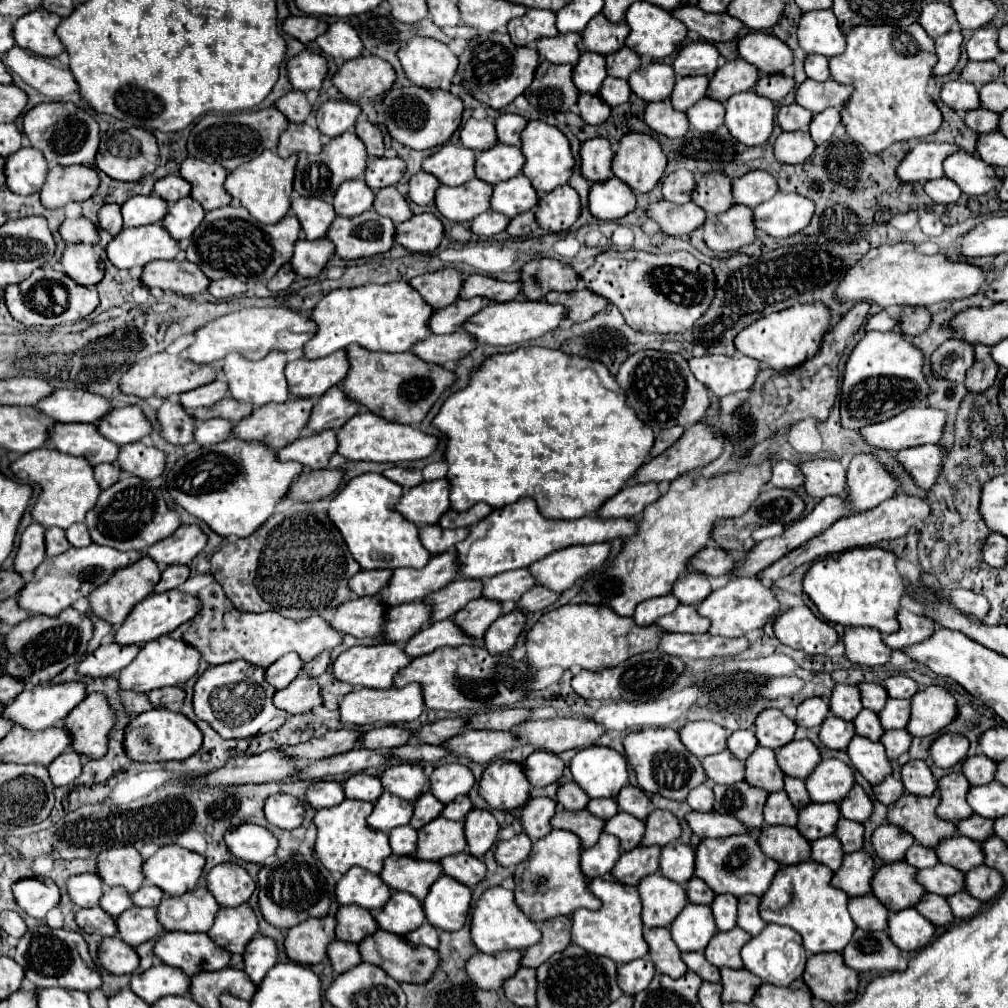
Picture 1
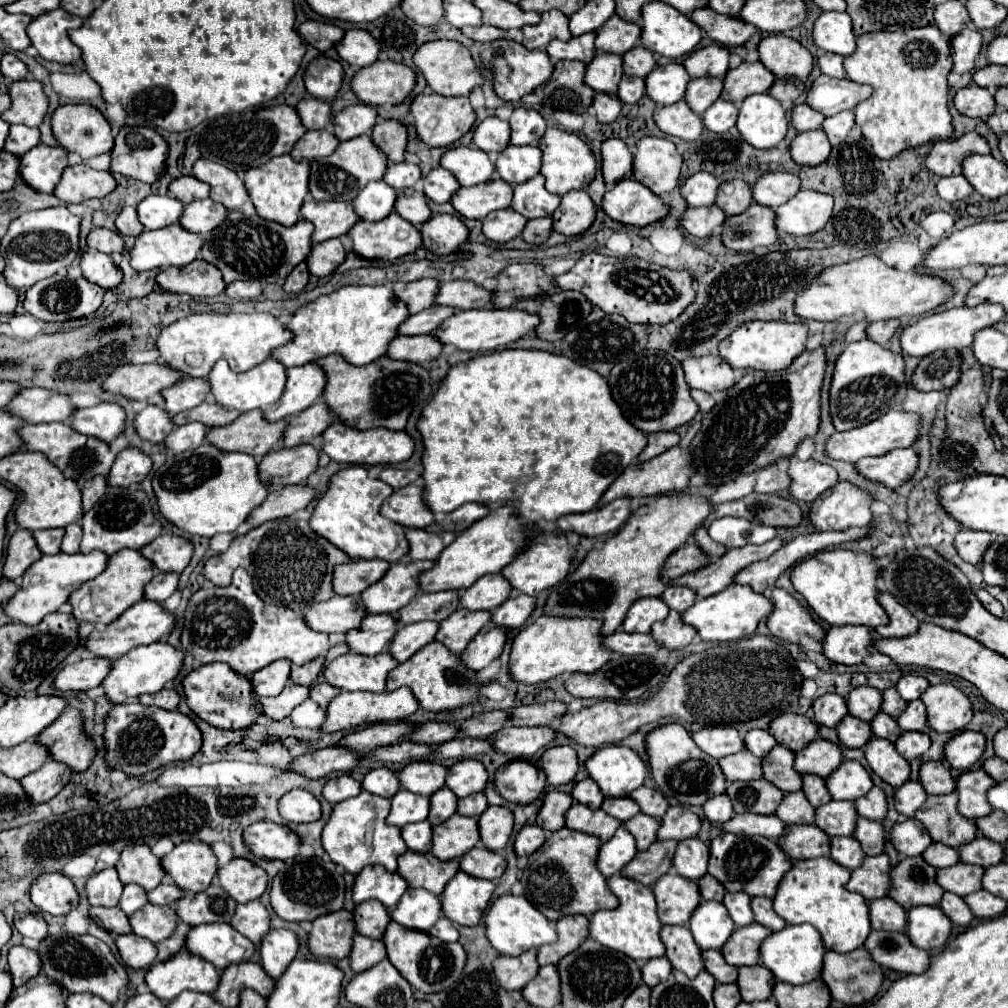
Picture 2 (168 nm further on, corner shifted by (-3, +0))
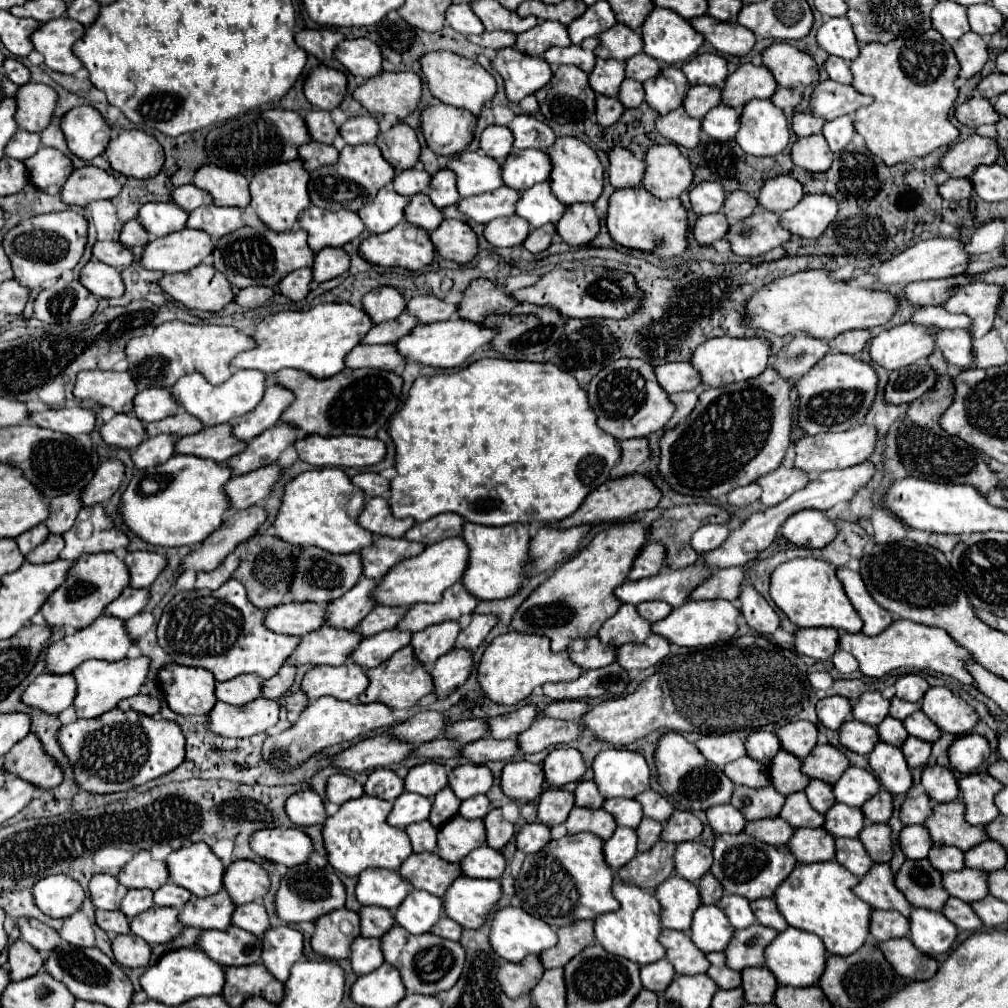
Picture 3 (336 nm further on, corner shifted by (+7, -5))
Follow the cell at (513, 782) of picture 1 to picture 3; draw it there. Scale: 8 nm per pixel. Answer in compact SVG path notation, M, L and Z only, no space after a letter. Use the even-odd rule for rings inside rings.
M509 761L501 773L501 789L515 801L533 801L543 791L543 769L529 761Z

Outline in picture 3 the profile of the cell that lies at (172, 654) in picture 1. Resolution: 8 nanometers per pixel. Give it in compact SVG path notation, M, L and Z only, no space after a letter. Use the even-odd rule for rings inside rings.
M137 657L137 659L121 659L121 661L99 661L91 659L79 665L73 671L73 677L77 681L77 697L73 701L75 713L81 719L93 719L99 717L119 705L121 699L139 695L147 673L149 673L149 657Z

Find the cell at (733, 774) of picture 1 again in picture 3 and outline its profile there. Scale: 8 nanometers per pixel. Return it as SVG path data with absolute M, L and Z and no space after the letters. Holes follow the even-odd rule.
M739 757L739 761L731 761L723 767L727 777L735 785L747 785L747 787L765 787L769 785L767 767L759 761L751 761L751 757Z

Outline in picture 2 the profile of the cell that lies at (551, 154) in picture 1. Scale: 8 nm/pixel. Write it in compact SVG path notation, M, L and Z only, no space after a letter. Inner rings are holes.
M547 128L545 136L541 138L539 144L541 152L543 152L543 170L541 174L547 178L545 188L553 194L567 194L571 190L583 190L589 186L589 182L595 178L597 174L597 158L595 154L589 150L589 146L573 132L563 132L559 128Z

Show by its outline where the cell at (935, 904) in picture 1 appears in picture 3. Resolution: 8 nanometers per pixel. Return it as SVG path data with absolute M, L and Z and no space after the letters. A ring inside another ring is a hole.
M955 897L947 899L947 903L943 907L943 915L961 931L977 931L983 925L979 921L979 917L973 913L971 905L961 899L955 899Z

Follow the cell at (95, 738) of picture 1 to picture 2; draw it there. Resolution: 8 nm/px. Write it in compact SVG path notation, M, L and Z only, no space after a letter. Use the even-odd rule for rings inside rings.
M65 708L63 714L35 738L35 742L47 748L51 760L69 766L73 772L87 770L95 756L95 746L83 734L81 714L75 708Z

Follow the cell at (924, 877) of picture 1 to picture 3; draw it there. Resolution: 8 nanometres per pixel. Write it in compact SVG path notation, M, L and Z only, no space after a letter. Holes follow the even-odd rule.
M961 869L961 871L951 871L951 873L943 873L943 889L957 899L963 899L967 903L979 901L985 895L989 895L987 891L987 873L979 871L979 869Z

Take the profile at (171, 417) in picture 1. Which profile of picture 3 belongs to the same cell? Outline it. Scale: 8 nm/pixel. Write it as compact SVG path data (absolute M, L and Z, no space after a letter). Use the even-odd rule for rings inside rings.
M115 415L109 423L101 427L101 437L107 445L133 449L147 439L147 429L143 421L139 421L135 415Z

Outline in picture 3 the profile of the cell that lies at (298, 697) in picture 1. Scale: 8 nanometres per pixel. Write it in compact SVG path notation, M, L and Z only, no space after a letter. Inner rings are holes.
M267 697L239 707L217 701L209 713L209 729L223 737L251 737L273 727L279 719L279 709L279 701Z

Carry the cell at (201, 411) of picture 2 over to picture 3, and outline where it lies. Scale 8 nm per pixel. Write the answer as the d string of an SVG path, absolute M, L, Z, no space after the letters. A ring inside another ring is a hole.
M179 411L173 417L155 421L155 423L147 423L145 429L149 435L159 435L159 433L171 433L175 437L185 437L191 433L197 433L199 429L203 429L205 425L199 425L199 421L195 421L195 417L187 417L187 413Z

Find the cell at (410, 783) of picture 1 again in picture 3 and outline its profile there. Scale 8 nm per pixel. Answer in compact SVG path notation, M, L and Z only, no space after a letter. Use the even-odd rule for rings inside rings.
M433 761L415 765L413 769L409 769L409 773L405 777L405 791L419 793L423 797L433 797L443 787L447 787L445 767L439 763L433 763Z

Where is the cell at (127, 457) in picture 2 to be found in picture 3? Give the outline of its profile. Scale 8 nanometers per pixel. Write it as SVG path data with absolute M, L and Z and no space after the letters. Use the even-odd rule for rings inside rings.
M119 459L103 461L97 467L95 477L83 489L83 495L81 495L83 505L105 503L107 499L111 499L113 493L119 489L119 485L123 481L123 475L125 475L125 465Z

